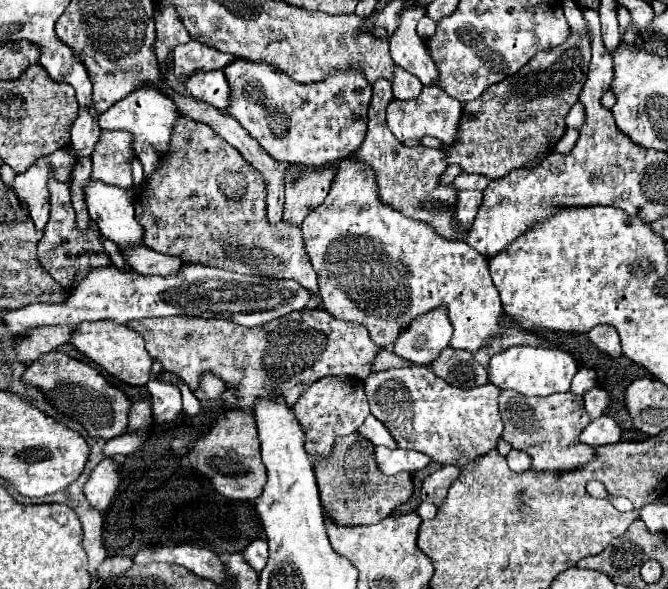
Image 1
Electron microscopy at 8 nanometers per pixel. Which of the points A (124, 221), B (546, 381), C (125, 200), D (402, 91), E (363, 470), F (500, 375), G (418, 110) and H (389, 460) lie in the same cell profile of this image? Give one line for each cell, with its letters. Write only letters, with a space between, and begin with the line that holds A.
A C
B F
D
E
G
H

